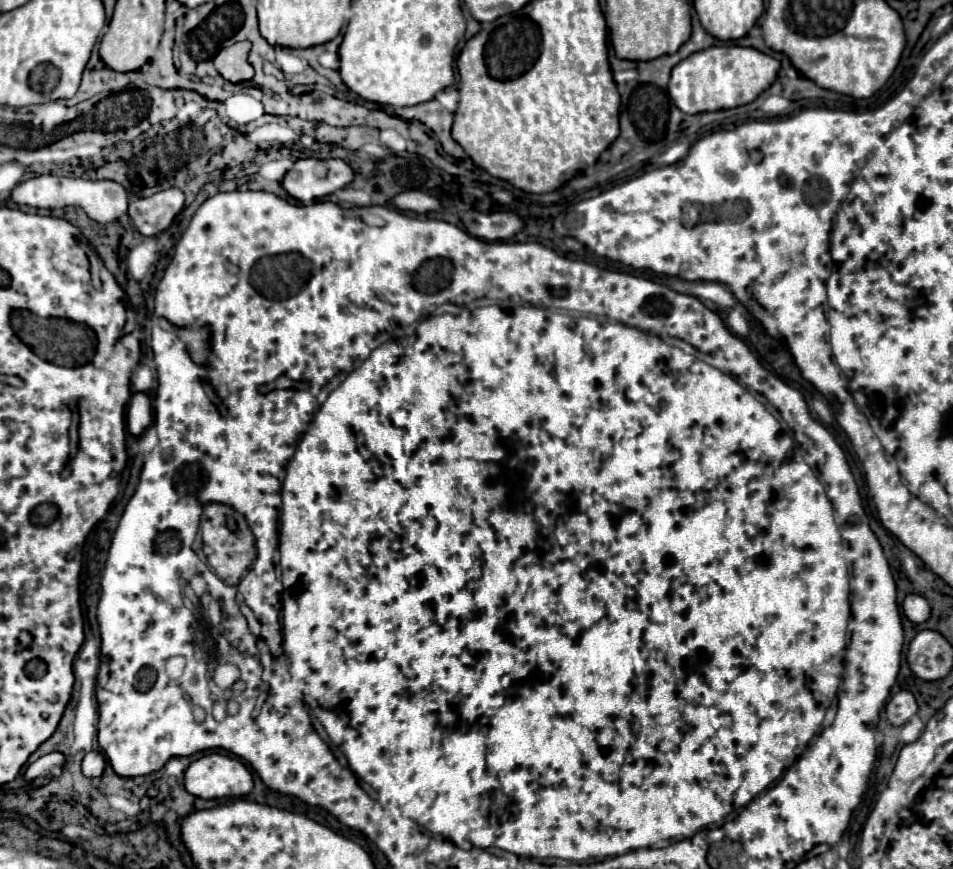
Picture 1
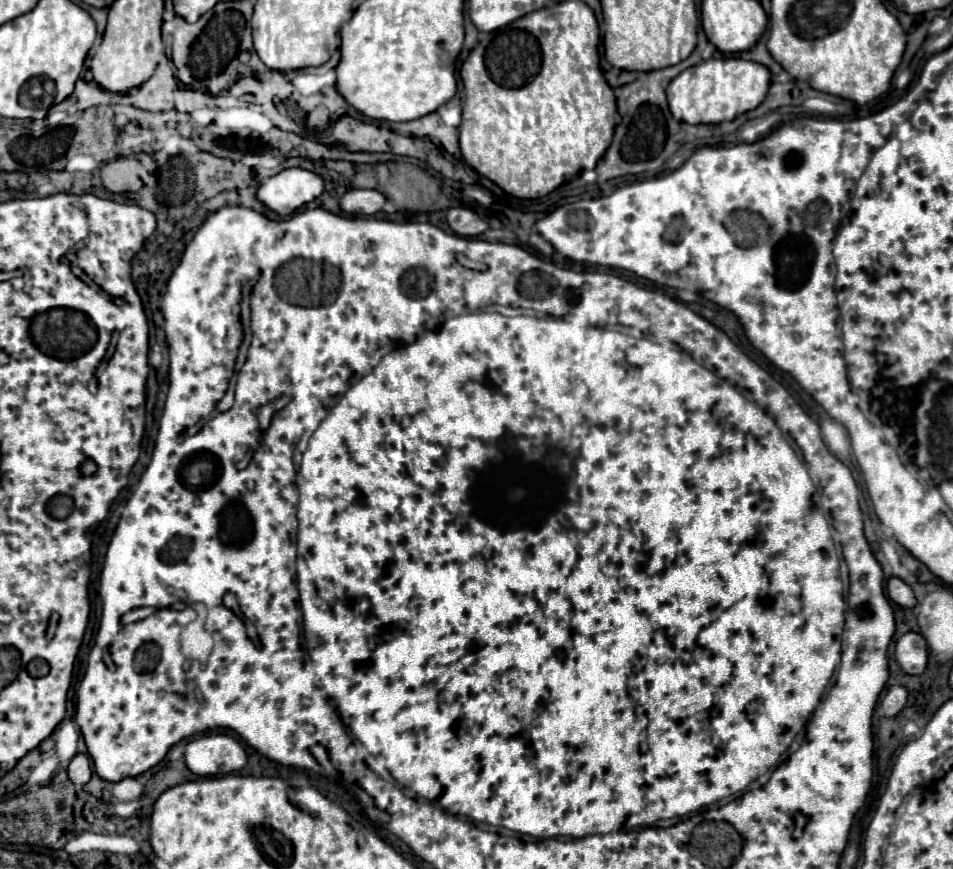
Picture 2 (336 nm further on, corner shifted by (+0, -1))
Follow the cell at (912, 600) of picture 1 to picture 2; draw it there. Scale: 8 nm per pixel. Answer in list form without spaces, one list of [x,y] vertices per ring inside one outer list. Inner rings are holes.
[[[889,578],[889,580],[887,580],[887,594],[889,594],[889,598],[891,598],[895,604],[905,606],[905,608],[915,606],[915,602],[917,602],[913,590],[911,590],[901,578]]]

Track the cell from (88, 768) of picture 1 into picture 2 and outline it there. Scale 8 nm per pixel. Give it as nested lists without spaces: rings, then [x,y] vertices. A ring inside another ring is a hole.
[[[77,754],[69,768],[67,768],[67,774],[69,774],[69,780],[75,784],[75,786],[83,786],[89,782],[91,778],[91,764],[89,764],[89,758],[85,754]]]

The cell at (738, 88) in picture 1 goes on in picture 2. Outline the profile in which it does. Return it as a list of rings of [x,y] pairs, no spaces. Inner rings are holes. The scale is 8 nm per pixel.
[[[711,58],[683,70],[667,86],[668,106],[677,122],[687,124],[729,122],[757,108],[767,96],[769,84],[771,84],[771,72],[757,62],[741,58],[719,58],[719,60]]]

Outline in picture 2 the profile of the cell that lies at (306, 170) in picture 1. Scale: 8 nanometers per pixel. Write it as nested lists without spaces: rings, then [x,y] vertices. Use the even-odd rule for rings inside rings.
[[[289,168],[267,178],[259,190],[257,200],[279,216],[289,216],[303,204],[309,204],[323,192],[323,178],[303,170]]]

